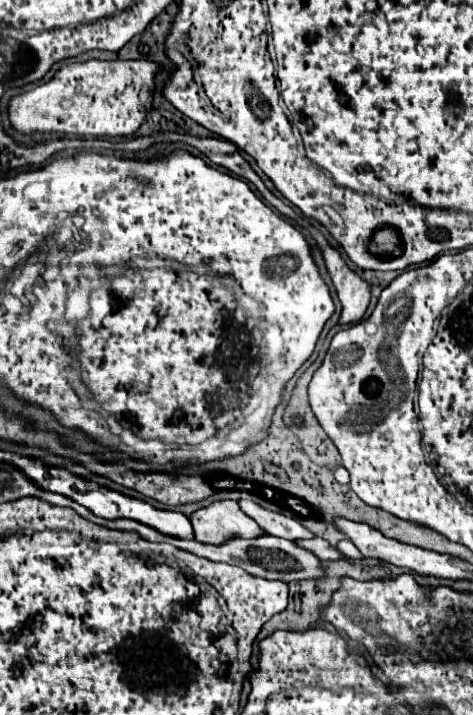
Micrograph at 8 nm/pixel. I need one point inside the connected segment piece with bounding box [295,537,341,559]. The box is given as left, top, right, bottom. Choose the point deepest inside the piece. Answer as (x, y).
(320, 547)

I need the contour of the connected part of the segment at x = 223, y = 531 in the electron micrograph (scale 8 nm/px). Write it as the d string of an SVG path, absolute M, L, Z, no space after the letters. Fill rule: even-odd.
M231 499L197 509L189 515L189 521L195 539L203 543L223 543L229 537L257 537L263 533L263 529L237 507L237 501Z

